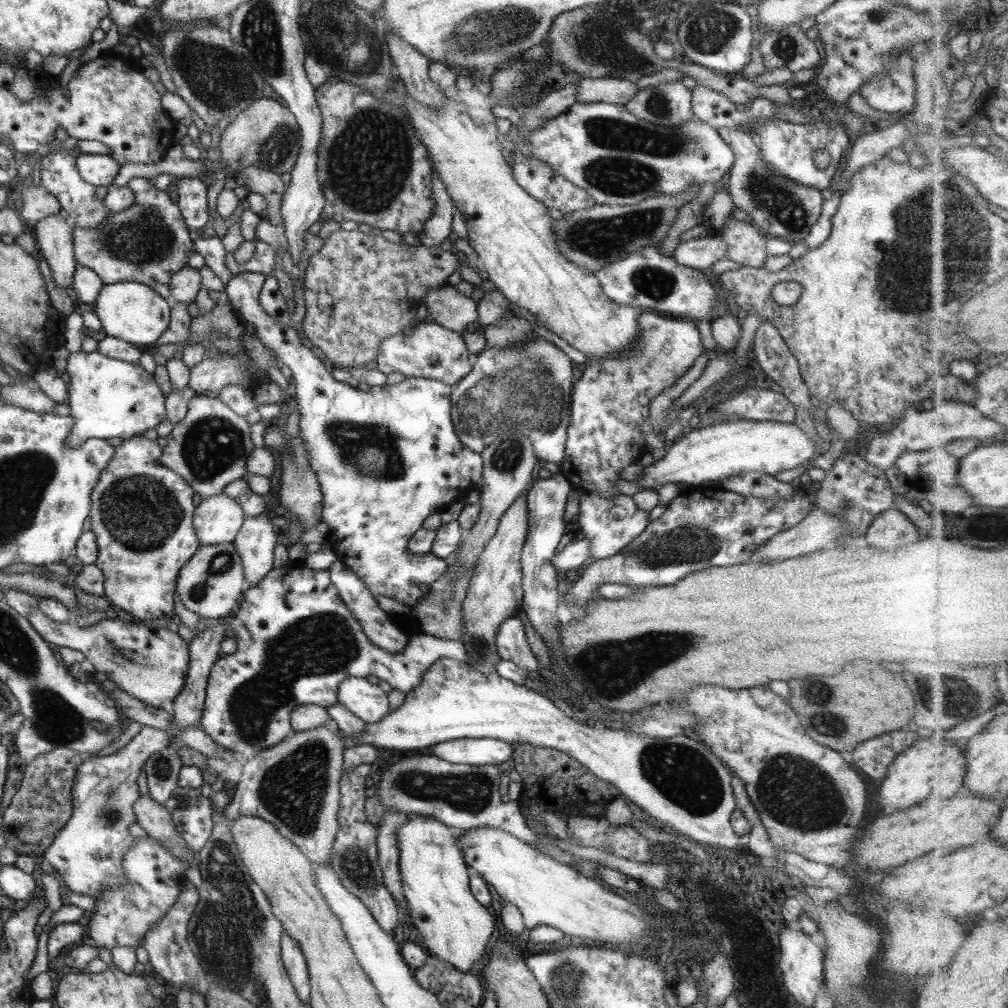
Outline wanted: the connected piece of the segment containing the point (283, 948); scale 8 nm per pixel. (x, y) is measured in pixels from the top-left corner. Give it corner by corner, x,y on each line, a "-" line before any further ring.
284,932
280,938
280,957
293,992
303,1003
310,1001
310,986
304,956
301,954
297,943

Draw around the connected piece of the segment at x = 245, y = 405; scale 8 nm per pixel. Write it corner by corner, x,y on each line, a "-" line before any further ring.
229,385
221,388
220,391
204,396
221,400
233,413
243,417
250,425
262,420
256,409
256,404
252,403
252,393
249,388
244,388
241,385

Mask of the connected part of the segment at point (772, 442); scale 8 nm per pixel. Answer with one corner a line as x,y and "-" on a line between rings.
727,420
705,427
689,427
679,440
668,441
661,459
643,466
643,479
633,482
647,487
665,482
702,486
706,482
718,483
740,472
763,473
773,477
780,470
791,470
817,454
809,438
794,423

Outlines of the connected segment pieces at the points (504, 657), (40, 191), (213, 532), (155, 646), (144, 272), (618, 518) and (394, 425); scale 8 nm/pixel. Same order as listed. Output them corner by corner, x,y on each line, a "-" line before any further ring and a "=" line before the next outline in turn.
521,608
513,616
501,622
495,634
495,651
501,661
511,662
529,672
535,671
538,661
527,645
523,622
519,619
520,611
=
40,185
21,187
21,209
18,213
24,222
36,223
43,217
61,212
55,197
47,193
=
225,493
202,498
192,512
192,525
199,544
231,543
242,525
242,508
=
37,608
29,613
27,620
38,636
51,647
78,650
85,657
85,663
99,676
107,676
114,686
143,701
143,704
159,707
165,700
173,701
183,688
189,669
188,643
166,628
149,629
139,620
125,624
118,617
106,617
93,626
79,628
73,621
55,623
=
133,178
126,186
135,196
135,201
129,208
121,212
109,213
107,218
91,228
73,226
73,256
76,264
91,269
103,284
135,281
148,286
166,301
172,302
168,289
170,278
187,264
187,256
193,250
189,230
180,215
178,206
169,198
166,191
155,189
145,178
=
581,493
578,498
577,524
584,538
588,540
591,556
597,560
609,558
623,550
647,526
648,513
635,507
633,499
626,495
617,494
613,498
601,498
593,493
=
242,272
232,275
224,286
225,294
228,296
228,302
235,308
238,308
239,316
251,327
255,328
255,335
258,336
261,344
271,349
271,352
276,354
279,362
285,364
291,370
293,384
295,384
295,404
297,404
297,412
299,413
299,420
297,426
299,427
298,434
304,450
306,450
306,459
310,464
310,469
314,472
317,484
319,485
319,492
321,495
320,521
327,524
329,535
327,537
327,544
333,549
337,559
339,559
351,572
358,576
358,579
367,586
369,593
381,594
381,596
391,598
397,602
402,602
409,608
413,608
420,604
422,597
429,593
429,586
434,581
441,577
448,569
448,564
440,558
433,556
431,553
412,553
408,551
407,543
410,536
413,536
421,528
423,520
433,514
433,512
440,512
448,506
450,502
464,499
470,490
477,491
481,485
481,471
482,458
479,453
471,452
465,448
455,436
454,428
451,422
450,415
450,395
453,386
443,384
438,380
426,379
423,377
405,377
399,383
386,385
383,383
379,386
370,386
367,392
362,392
355,387
347,385
347,383
340,383
336,381
331,373
327,372
323,363
311,353
311,350
304,347
297,332
289,325
279,324
270,316
267,316
258,301
258,296
263,284
262,274
256,272

